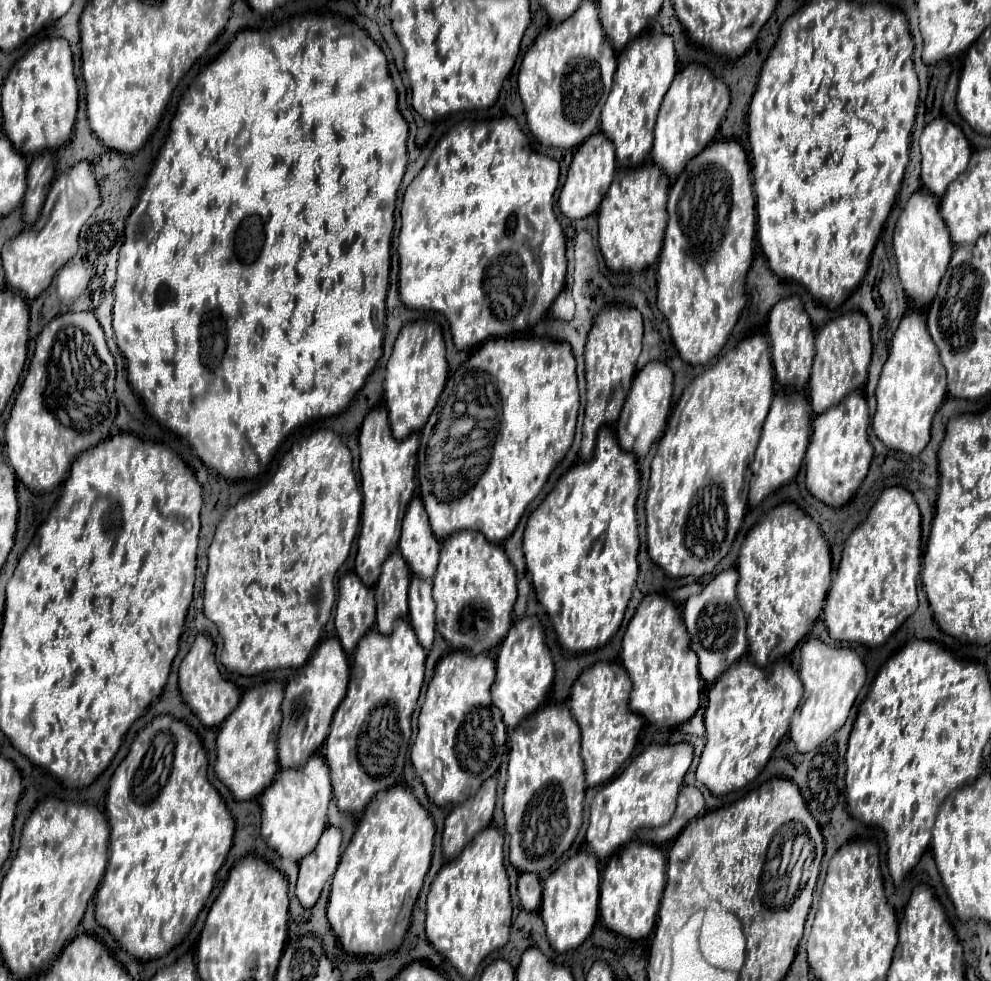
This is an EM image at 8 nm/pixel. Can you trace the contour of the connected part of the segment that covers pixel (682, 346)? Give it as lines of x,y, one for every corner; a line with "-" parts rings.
736,139
710,143
688,161
676,177
668,195
668,225
664,247
658,259
658,309
668,319
672,341
686,363
706,365
728,341
740,311
746,303
744,277
752,263
752,243
756,233
756,211
752,197
752,173
744,147

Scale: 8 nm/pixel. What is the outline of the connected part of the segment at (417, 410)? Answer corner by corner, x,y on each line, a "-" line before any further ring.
434,321
406,323
394,341
394,349
386,365
386,381
384,381
384,397
386,397
384,403
396,439
404,439
408,437
408,433
420,431
424,427
444,389
446,377
448,377
446,345
440,325

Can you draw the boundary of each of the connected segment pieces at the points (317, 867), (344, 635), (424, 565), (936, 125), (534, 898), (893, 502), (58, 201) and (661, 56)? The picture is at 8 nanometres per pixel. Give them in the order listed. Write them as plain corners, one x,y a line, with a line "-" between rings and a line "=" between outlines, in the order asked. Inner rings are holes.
328,825
312,853
300,861
300,875
296,895
304,907
312,907
326,881
334,875
342,849
342,829
=
346,573
338,581
336,603
336,635
348,655
354,653
356,643
376,623
374,589
366,587
356,573
=
420,493
414,495
414,499
410,501
406,509
398,549
404,555
414,575
434,577
436,565
438,565
440,541
434,537
430,529
428,515
426,515
=
938,117
924,127
920,137
920,153
922,153
922,185
934,197
942,197
944,189
966,169
972,147
958,125
954,125
946,117
=
522,873
518,881
518,897
524,909
536,911
540,907
540,897
542,897
542,883
536,873
=
900,485
884,489
878,501
872,505
866,521
858,525
848,537
836,573
836,583
832,583
826,597
824,623
834,641
882,645
918,609
916,579
920,573
920,537
920,511
912,493
=
80,161
66,175
58,175
40,213
48,215
44,225
36,221
2,247
2,265
8,287
26,299
38,297
50,285
58,269
62,269
76,255
80,231
90,215
100,207
100,203
100,185
90,161
=
642,33
618,53
614,87
604,103
600,129
614,143
616,161
622,167
642,165
648,159
654,141
656,117
676,71
678,61
674,55
674,41
672,35
666,33

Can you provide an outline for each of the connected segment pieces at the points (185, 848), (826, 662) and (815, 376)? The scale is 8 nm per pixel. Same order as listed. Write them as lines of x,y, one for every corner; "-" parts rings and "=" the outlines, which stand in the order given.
156,715
152,719
152,723
148,723
144,729
138,731
138,735
134,737
130,751
126,755
126,759
116,767
112,779
110,779
110,789
108,789
108,801
106,801
106,813
108,813
108,823
110,823
110,859
108,859
108,867
106,867
106,875
102,879
102,885
94,897
96,903
96,919
102,927
106,927
116,941
134,957
138,959
154,959
160,957
164,953
168,953
174,945
178,945
184,935
190,931
190,927
194,925
198,913
202,911
212,887
214,887
214,877
216,871
222,867
230,847
232,847
232,837
234,837
234,819
230,815
230,811
226,809
220,793
212,787
212,783
208,781
208,755
206,749
200,741
200,737
186,725
186,721
178,721
170,715
=
810,637
802,645
800,679
804,683
804,697
796,719
792,719
790,723
790,739
796,743
796,749
800,753
806,753
824,743
834,731
838,731
846,723
858,687
866,679
866,667
854,649
832,647
816,637
=
850,311
838,319
828,321
816,331
816,357
812,365
812,375
808,381
808,395
814,413
824,413
826,409
838,405
842,397
866,383
868,363
872,359
870,341
870,321
862,311

